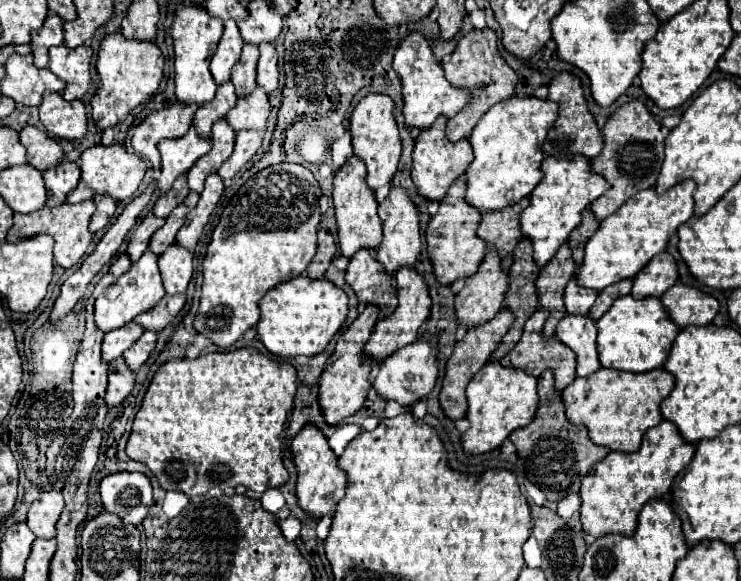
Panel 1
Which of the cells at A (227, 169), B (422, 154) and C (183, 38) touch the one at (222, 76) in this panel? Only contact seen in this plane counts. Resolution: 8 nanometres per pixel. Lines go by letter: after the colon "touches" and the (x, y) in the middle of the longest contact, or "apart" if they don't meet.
A: apart
B: apart
C: touches (212, 56)

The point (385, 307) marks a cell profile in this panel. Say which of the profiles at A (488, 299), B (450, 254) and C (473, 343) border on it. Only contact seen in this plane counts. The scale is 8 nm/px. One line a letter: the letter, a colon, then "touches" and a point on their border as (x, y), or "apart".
A: apart
B: apart
C: apart

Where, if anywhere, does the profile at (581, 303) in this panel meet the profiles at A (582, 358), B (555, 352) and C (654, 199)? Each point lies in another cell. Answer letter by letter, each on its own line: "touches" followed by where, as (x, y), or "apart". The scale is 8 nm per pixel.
A: touches (576, 314)
B: apart
C: touches (585, 286)

